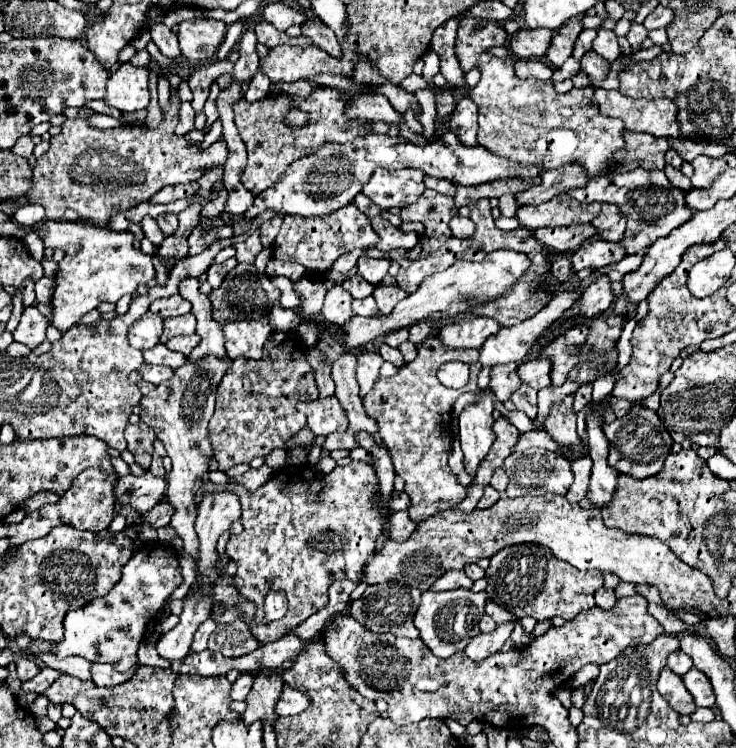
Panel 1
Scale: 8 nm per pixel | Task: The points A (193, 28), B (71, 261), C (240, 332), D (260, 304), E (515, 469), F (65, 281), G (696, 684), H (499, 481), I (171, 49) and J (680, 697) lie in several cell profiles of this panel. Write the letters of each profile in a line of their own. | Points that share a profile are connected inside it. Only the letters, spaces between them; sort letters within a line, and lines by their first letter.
A
B F
C
D
E
G
H
I
J

